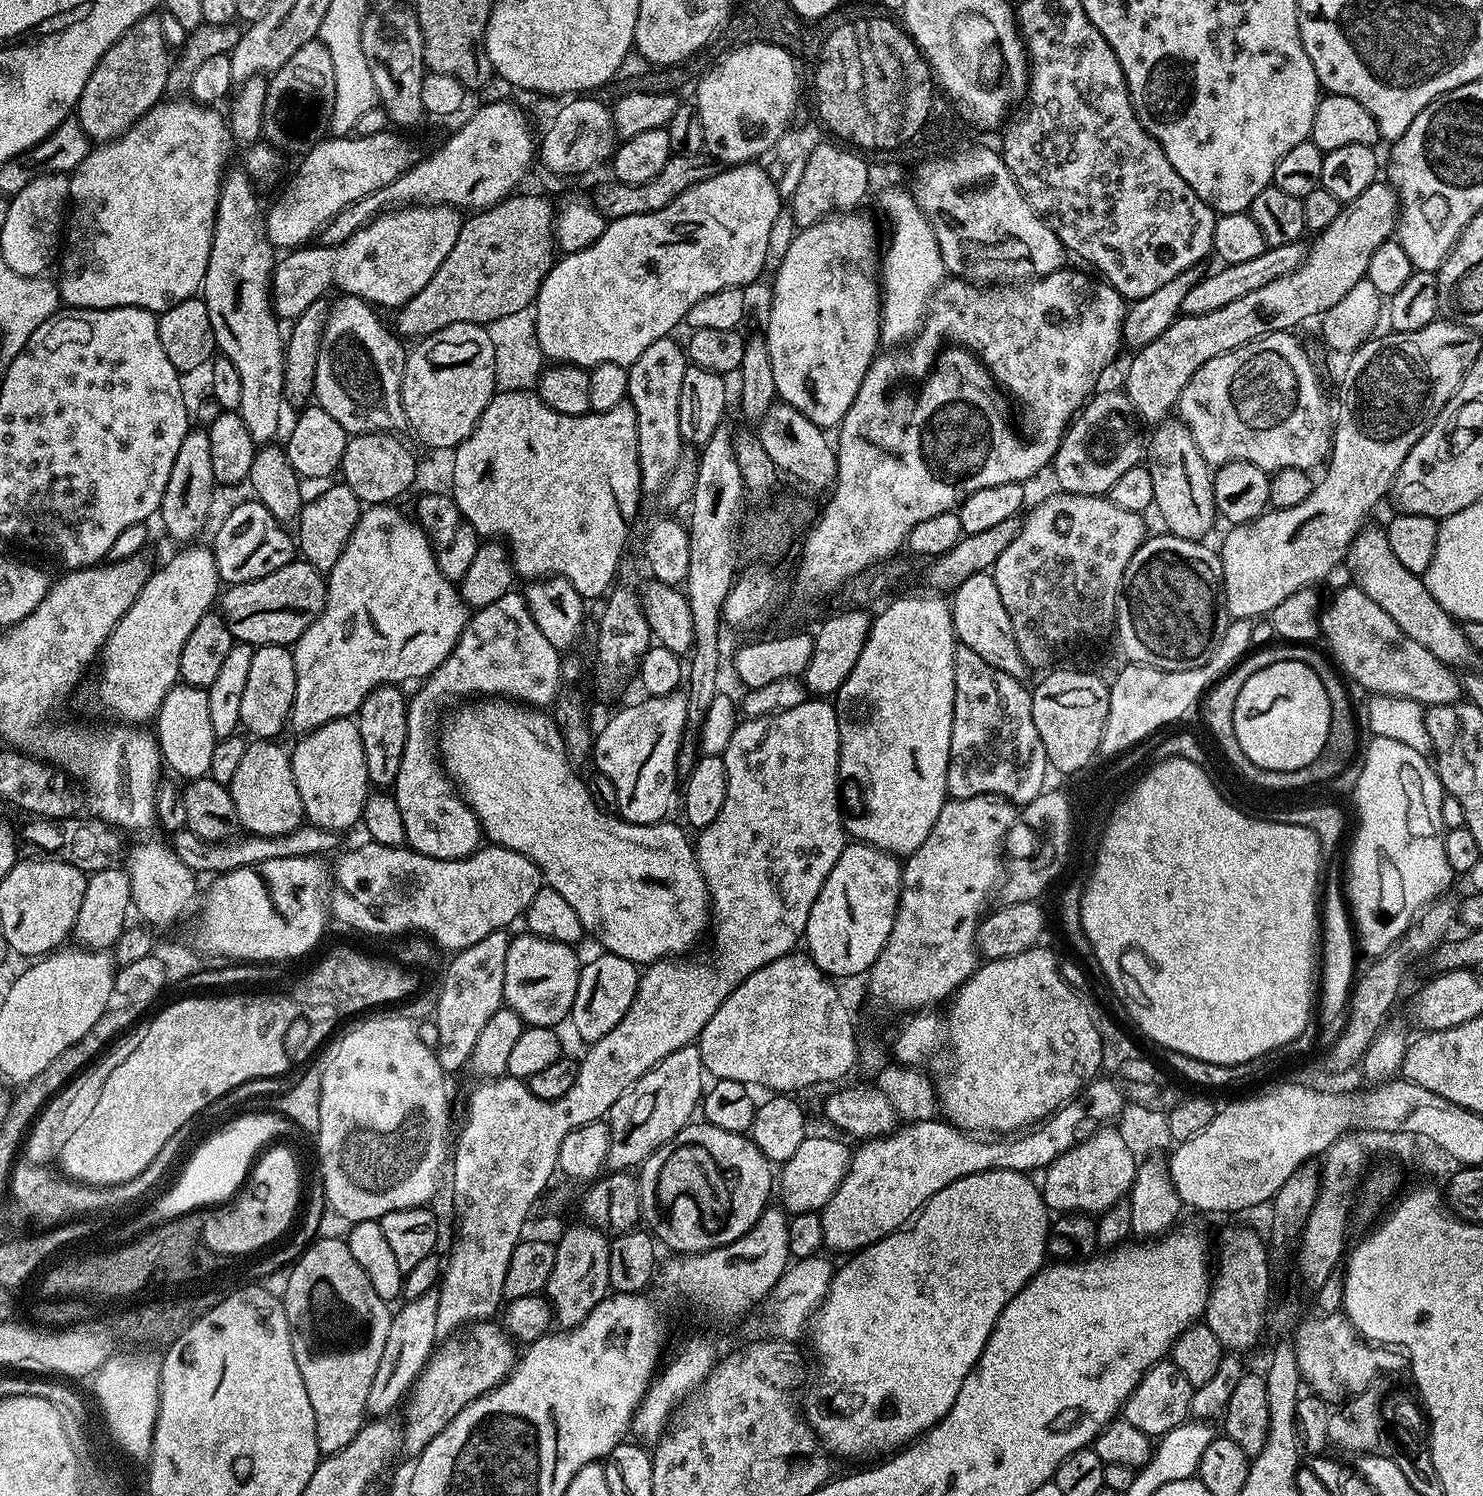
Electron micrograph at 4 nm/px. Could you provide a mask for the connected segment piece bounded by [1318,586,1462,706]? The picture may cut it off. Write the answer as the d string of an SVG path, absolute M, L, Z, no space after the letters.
M1347 586L1341 592L1332 596L1332 601L1323 605L1318 616L1320 636L1328 643L1331 659L1338 665L1339 671L1352 684L1361 684L1368 693L1377 696L1397 696L1418 702L1422 706L1434 704L1454 704L1461 699L1462 684L1457 673L1448 665L1444 664L1426 646L1418 646L1414 638L1405 636L1398 622L1374 602L1374 598L1367 596L1362 589L1355 586Z

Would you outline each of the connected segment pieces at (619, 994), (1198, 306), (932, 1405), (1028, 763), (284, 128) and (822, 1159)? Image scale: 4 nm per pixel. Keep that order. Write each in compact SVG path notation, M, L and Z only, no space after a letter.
M613 952L599 954L592 961L585 963L580 969L578 990L574 994L574 1006L570 1013L570 1025L584 1042L591 1042L610 1034L622 1018L636 997L640 985L641 969L631 960L616 956Z
M1295 240L1282 246L1268 246L1258 258L1250 258L1246 262L1237 264L1225 264L1217 267L1217 272L1201 275L1199 282L1186 294L1183 315L1193 316L1194 314L1210 314L1210 310L1222 310L1222 306L1242 298L1245 294L1251 294L1266 286L1266 282L1274 282L1274 278L1282 278L1290 274L1290 270L1298 270L1302 266L1306 255L1306 248L1300 240Z
M990 1170L958 1178L958 1182L950 1182L946 1190L938 1190L938 1194L931 1196L907 1226L883 1236L869 1248L862 1248L849 1255L845 1259L848 1261L833 1271L826 1298L810 1321L812 1348L820 1359L820 1377L812 1389L807 1389L808 1397L803 1397L802 1400L802 1411L808 1425L816 1431L816 1439L833 1457L845 1456L848 1460L860 1460L863 1456L876 1456L879 1452L895 1453L939 1424L940 1419L952 1409L954 1398L958 1398L958 1390L962 1390L962 1382L966 1382L966 1374L970 1374L970 1370L978 1362L998 1322L998 1314L1002 1314L1010 1298L1018 1295L1030 1283L1032 1275L1039 1272L1046 1263L1050 1210L1044 1205L1043 1191L1038 1187L1037 1181L1035 1184L1032 1179L1031 1175L1014 1170Z
M963 646L957 647L954 654L954 690L956 691L954 694L954 726L950 734L950 762L948 763L948 794L951 799L961 800L975 796L990 796L1003 798L1016 806L1023 806L1029 804L1034 798L1038 798L1040 792L1045 791L1044 779L1047 778L1048 772L1050 773L1050 765L1046 758L1046 750L1042 746L1042 738L1038 738L1038 729L1034 727L1031 691L1027 687L1024 689L1020 683L1021 681L1017 677L1008 676L1002 670L982 662L982 658L978 658L978 654L974 654L974 650Z
M318 38L306 42L306 46L300 47L290 57L290 62L286 62L278 71L271 73L266 90L263 139L281 154L287 152L303 154L310 151L316 143L329 135L328 123L334 110L335 93L334 62L330 62L330 50L326 50L326 46Z
M805 1135L802 1146L798 1146L798 1151L779 1169L778 1196L780 1192L784 1199L783 1207L789 1213L819 1213L826 1202L830 1202L834 1190L838 1190L842 1178L848 1172L848 1163L852 1160L850 1148L843 1144L843 1139L840 1140L835 1140L832 1136Z

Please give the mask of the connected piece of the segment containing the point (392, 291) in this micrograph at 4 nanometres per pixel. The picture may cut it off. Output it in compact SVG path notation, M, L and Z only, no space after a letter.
M414 204L380 213L366 226L362 226L362 230L346 238L346 242L342 242L336 248L301 246L289 251L277 259L272 270L272 310L281 321L295 321L296 317L301 316L306 310L306 306L310 306L325 295L324 291L332 283L341 288L341 293L357 296L359 300L367 300L369 304L381 309L384 307L397 310L410 302L418 294L418 290L422 290L422 286L430 282L430 278L434 278L434 270L442 266L442 258L446 258L446 254L458 238L461 223L461 213L446 204Z

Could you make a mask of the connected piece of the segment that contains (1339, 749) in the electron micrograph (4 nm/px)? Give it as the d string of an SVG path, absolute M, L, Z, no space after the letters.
M1288 642L1285 644L1265 645L1264 648L1268 652L1276 652L1276 656L1272 656L1272 660L1268 660L1268 666L1272 666L1275 662L1298 661L1310 666L1318 678L1321 679L1330 703L1330 733L1327 735L1326 746L1323 747L1322 754L1314 762L1306 767L1299 768L1297 771L1274 771L1254 766L1250 762L1250 758L1246 758L1246 754L1243 753L1242 746L1239 745L1237 735L1234 732L1233 710L1234 704L1237 702L1237 694L1235 692L1224 692L1224 685L1219 682L1205 693L1200 702L1202 718L1209 732L1216 740L1225 758L1250 783L1260 788L1268 790L1300 788L1324 775L1325 779L1331 780L1355 759L1354 754L1358 746L1358 735L1360 735L1360 729L1356 725L1356 716L1353 714L1352 700L1348 694L1349 687L1346 685L1345 679L1339 674L1335 665L1326 656L1324 658L1318 651L1312 649L1311 645Z

